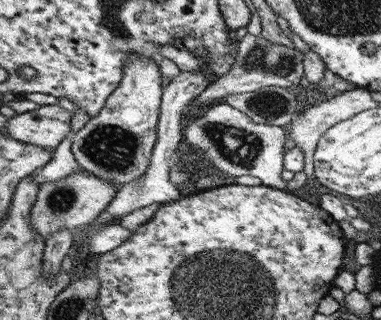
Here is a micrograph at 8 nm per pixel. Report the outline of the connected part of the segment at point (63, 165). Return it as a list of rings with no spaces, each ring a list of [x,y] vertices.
[[[65,137],[57,149],[53,152],[53,158],[43,166],[42,169],[33,173],[33,180],[37,184],[44,182],[57,181],[57,179],[65,179],[67,175],[77,171],[80,168],[79,163],[75,160],[74,154],[71,150],[71,137]]]

